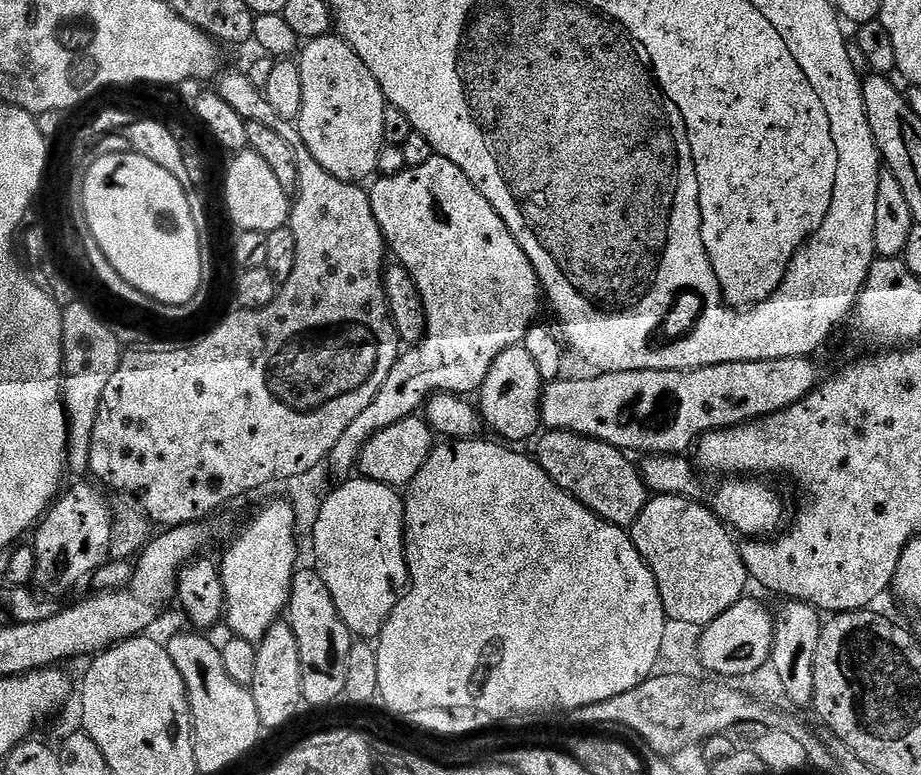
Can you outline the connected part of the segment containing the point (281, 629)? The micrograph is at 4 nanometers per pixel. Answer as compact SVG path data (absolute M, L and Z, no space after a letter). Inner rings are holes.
M277 622L266 630L266 634L256 644L258 663L254 670L252 697L254 706L258 706L258 718L265 729L280 728L299 708L302 708L302 658L298 658L298 638L294 638L294 630L287 622Z

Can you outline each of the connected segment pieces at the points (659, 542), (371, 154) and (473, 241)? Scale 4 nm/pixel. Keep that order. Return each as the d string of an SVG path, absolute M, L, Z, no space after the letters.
M653 495L642 514L638 514L638 518L632 523L630 535L638 554L647 562L648 569L658 582L665 616L669 620L707 626L714 622L714 618L726 614L726 610L730 610L734 602L745 599L747 592L744 591L750 585L750 577L742 562L740 544L732 541L733 533L723 520L716 517L707 503L699 504L700 502L699 499L686 496Z
M335 34L319 36L303 45L298 63L302 74L302 110L298 127L302 134L302 142L310 150L310 154L334 178L349 182L364 182L368 175L373 175L378 166L378 154L383 150L385 142L382 134L382 114L386 101L382 94L382 86L374 82L374 74L366 70L366 62L354 54L354 50Z
M433 154L430 162L422 162L422 166L405 168L404 171L393 176L380 176L377 181L377 184L370 188L372 213L381 228L384 243L390 249L391 255L396 255L393 257L403 264L406 270L410 270L414 282L418 286L426 310L426 330L424 331L424 339L415 349L416 356L408 356L408 354L399 356L393 369L390 370L390 374L387 375L386 382L382 382L382 390L378 390L378 394L374 395L374 402L370 402L370 406L366 407L366 410L363 410L358 418L354 418L354 422L350 422L350 426L346 426L342 438L338 438L334 450L330 450L326 468L329 468L334 475L340 476L339 478L351 477L357 471L362 450L366 446L366 442L370 442L370 438L374 438L374 434L386 430L386 426L394 426L394 422L402 422L402 418L417 415L427 405L433 394L450 392L453 396L467 397L468 392L479 393L480 387L486 382L486 374L490 374L490 366L494 366L498 354L502 354L507 348L517 347L523 341L524 335L528 333L529 328L539 317L536 315L540 312L540 300L542 304L540 276L534 270L530 258L524 253L522 246L518 246L514 234L510 234L506 222L502 222L502 218L496 213L494 206L490 206L490 202L486 202L486 198L482 198L482 194L476 189L474 182L470 182L470 178L466 178L466 174L462 174L462 170L458 170L458 166L454 166L454 162Z

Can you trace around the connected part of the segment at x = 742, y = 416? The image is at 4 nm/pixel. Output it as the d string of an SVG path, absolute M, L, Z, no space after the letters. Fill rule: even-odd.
M807 356L778 358L762 362L722 362L689 372L678 370L630 370L629 372L601 372L589 380L561 378L543 385L540 394L540 422L553 432L573 432L606 442L625 453L644 452L658 456L684 454L701 436L722 428L737 428L750 420L784 412L802 402L806 394L815 390L822 373Z

